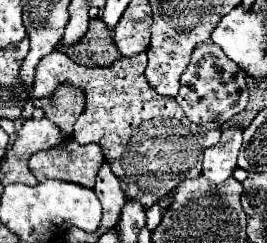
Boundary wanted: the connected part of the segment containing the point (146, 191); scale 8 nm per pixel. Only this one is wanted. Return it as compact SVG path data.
M51 51L51 55L45 55L37 65L33 99L48 97L61 83L83 87L87 103L83 115L79 115L73 125L73 139L79 145L97 143L113 175L119 179L125 197L149 209L167 197L183 179L201 173L203 151L219 141L221 131L191 123L173 97L151 91L145 79L145 67L145 53L123 57L111 67L85 67L73 63L59 51Z

